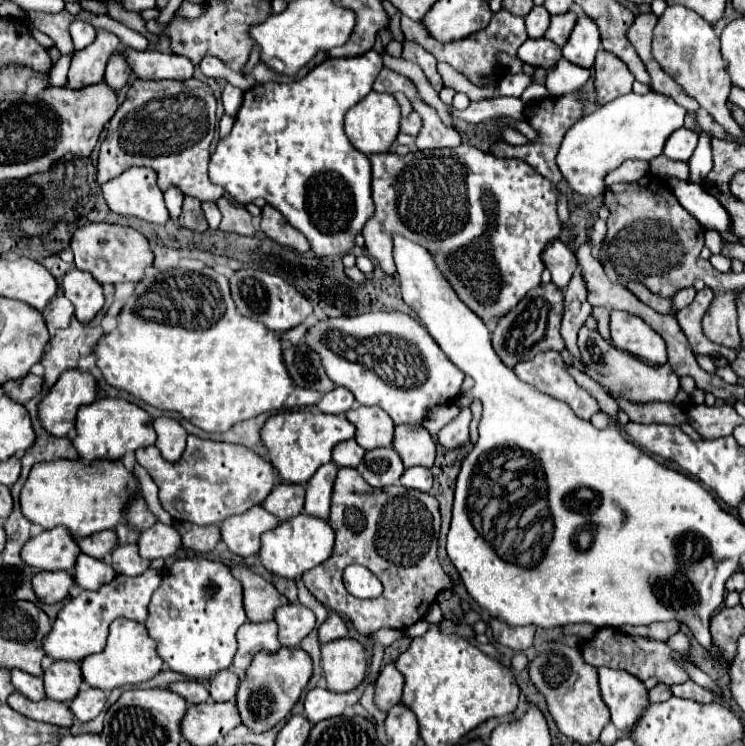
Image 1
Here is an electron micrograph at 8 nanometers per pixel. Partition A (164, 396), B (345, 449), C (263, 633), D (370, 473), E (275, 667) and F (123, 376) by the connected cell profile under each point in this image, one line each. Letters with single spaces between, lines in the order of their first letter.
A F
B
C
D
E

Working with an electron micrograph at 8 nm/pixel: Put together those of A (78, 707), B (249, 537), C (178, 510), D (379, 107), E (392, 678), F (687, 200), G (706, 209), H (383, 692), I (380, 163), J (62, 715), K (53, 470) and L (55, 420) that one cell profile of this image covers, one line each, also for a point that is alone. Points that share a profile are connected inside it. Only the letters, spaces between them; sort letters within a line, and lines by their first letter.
A
B
C
D
E H
F G
I
J
K
L

